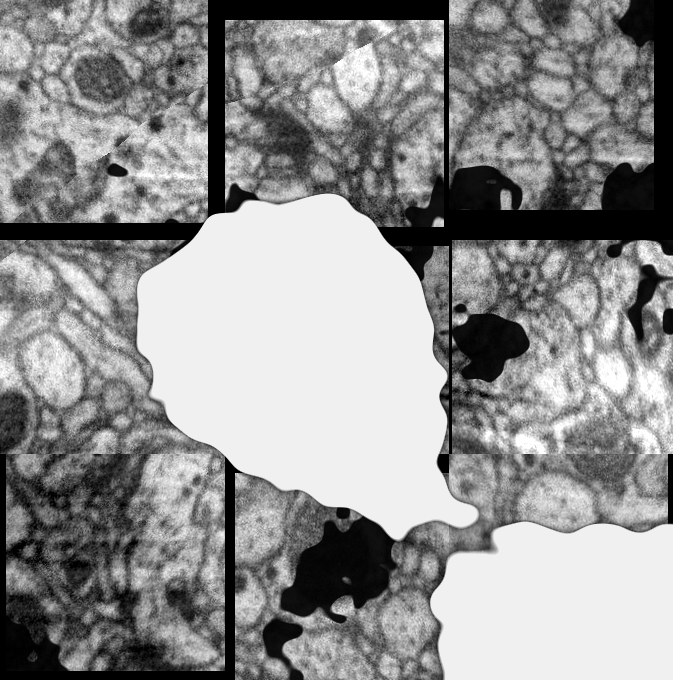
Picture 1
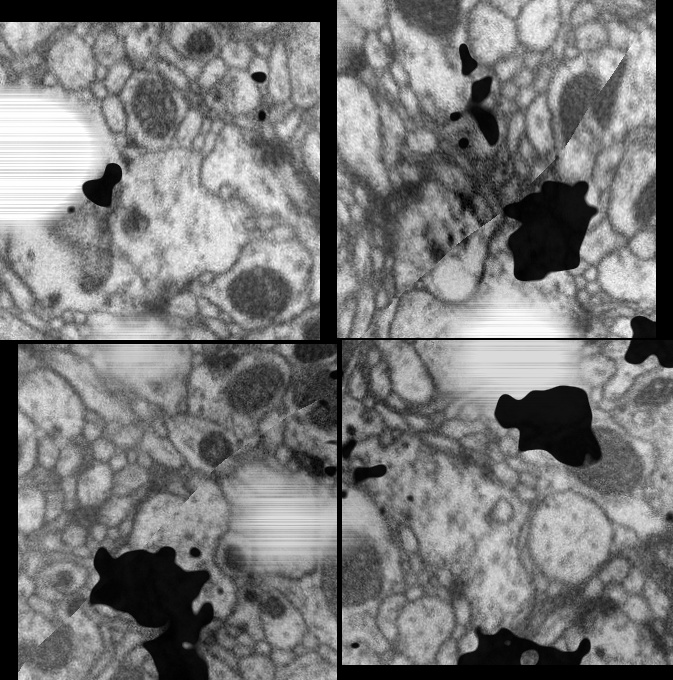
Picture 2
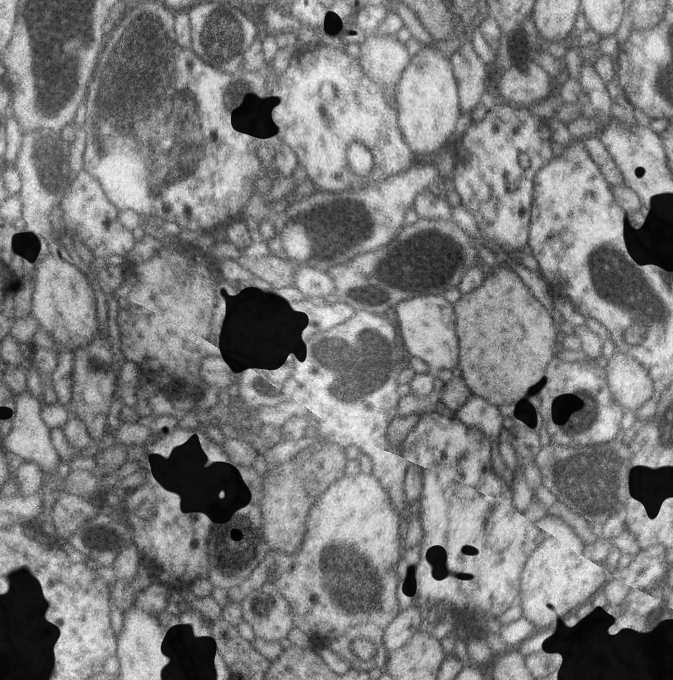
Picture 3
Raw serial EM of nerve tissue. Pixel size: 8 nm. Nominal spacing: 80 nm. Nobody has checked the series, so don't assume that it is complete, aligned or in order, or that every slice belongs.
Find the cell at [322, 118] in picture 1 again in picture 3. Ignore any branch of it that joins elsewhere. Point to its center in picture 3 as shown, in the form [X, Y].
[383, 57]

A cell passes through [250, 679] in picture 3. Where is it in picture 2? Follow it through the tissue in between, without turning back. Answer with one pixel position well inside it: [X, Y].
[258, 670]

